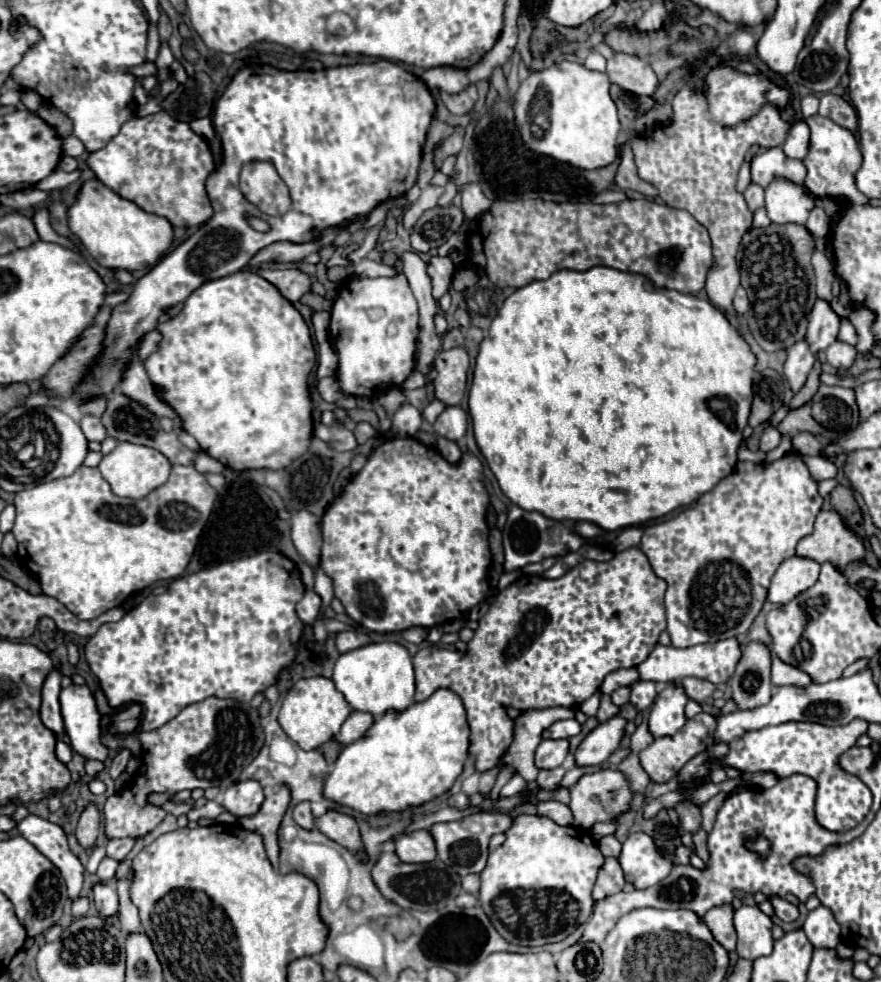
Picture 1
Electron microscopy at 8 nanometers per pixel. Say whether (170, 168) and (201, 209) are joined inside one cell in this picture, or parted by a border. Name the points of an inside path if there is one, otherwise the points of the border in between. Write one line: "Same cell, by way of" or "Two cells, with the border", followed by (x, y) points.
Same cell, by way of (184, 201)

